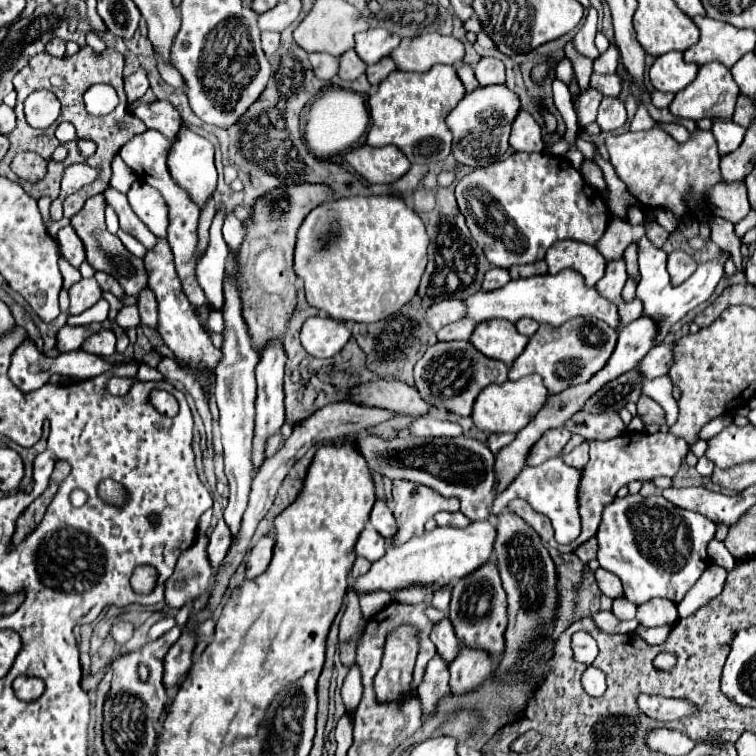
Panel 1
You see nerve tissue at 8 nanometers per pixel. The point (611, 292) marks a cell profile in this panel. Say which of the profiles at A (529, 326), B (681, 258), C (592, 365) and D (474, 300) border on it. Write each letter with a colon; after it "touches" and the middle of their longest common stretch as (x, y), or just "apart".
A: apart
B: apart
C: apart
D: touches (605, 297)

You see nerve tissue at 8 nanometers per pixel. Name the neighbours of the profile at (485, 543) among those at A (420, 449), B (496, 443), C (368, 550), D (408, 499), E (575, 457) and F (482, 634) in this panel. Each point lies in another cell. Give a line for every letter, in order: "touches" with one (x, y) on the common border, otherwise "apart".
A: touches (481, 520)
B: apart
C: touches (382, 555)
D: touches (407, 540)
E: apart
F: touches (472, 571)

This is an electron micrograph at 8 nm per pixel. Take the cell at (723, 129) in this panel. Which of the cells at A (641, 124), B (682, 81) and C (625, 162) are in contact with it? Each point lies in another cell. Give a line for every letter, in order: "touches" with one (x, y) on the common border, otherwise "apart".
A: apart
B: apart
C: touches (715, 142)

